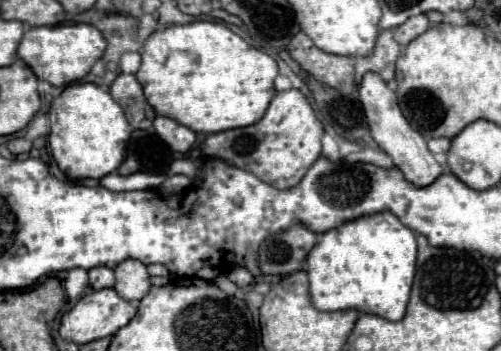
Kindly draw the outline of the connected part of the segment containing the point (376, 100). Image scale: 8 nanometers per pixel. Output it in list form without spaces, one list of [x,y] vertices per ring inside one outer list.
[[[365,73],[363,75],[361,85],[359,85],[359,101],[363,105],[363,111],[365,111],[365,117],[367,117],[373,139],[377,141],[377,145],[383,151],[387,151],[391,155],[393,165],[403,171],[407,181],[411,181],[419,187],[425,187],[425,185],[433,183],[443,173],[441,165],[435,161],[435,157],[429,151],[429,147],[427,147],[425,139],[421,137],[421,133],[415,131],[407,123],[407,119],[403,117],[403,113],[399,109],[399,103],[397,103],[395,91],[391,91],[387,87],[387,83],[377,73]]]

